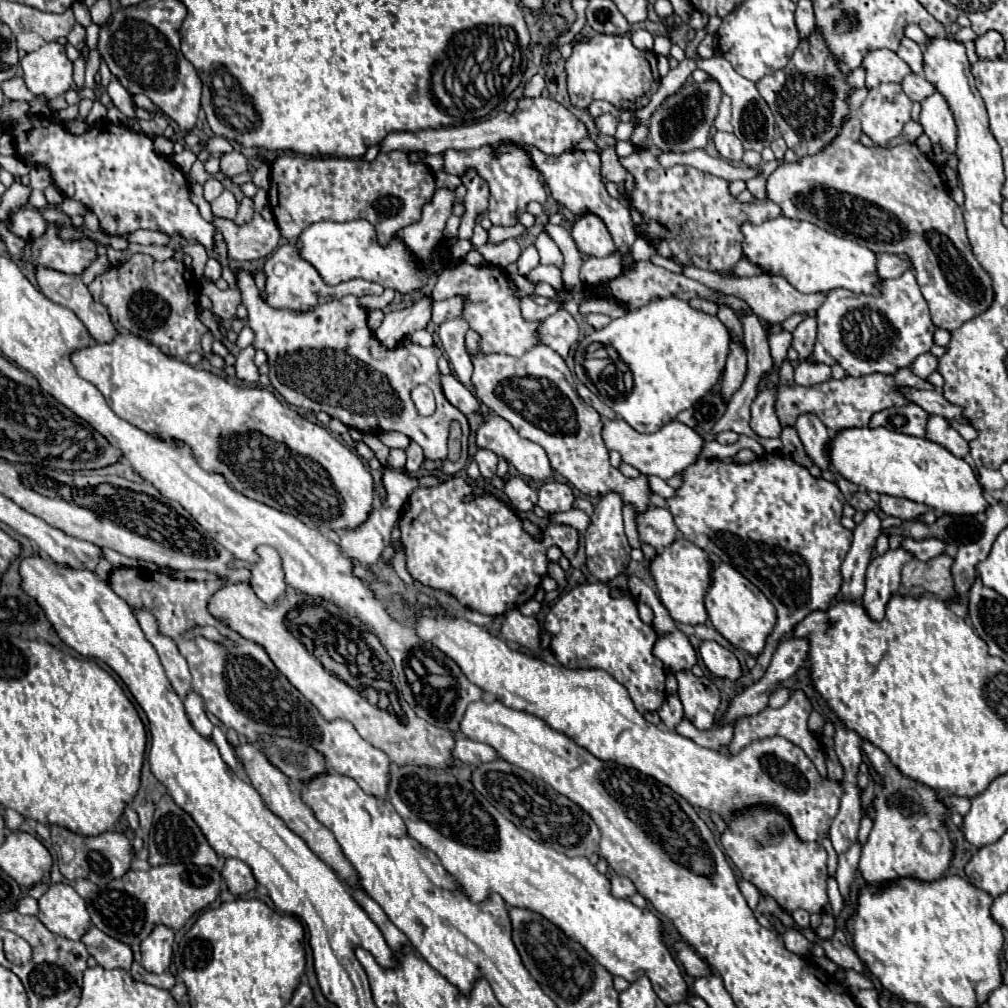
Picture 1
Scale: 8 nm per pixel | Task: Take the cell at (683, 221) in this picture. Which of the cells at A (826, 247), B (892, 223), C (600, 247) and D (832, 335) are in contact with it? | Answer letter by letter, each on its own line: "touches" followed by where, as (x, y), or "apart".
A: touches (754, 223)
B: touches (775, 204)
C: apart
D: apart

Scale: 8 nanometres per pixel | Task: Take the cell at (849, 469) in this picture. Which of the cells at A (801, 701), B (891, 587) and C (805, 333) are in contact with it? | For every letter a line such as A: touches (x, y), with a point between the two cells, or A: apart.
A: apart
B: apart
C: apart

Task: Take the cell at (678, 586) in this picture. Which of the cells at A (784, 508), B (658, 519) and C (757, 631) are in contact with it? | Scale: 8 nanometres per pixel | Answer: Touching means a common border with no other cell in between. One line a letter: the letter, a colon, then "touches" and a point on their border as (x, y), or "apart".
A: touches (700, 547)
B: touches (666, 546)
C: touches (707, 589)

